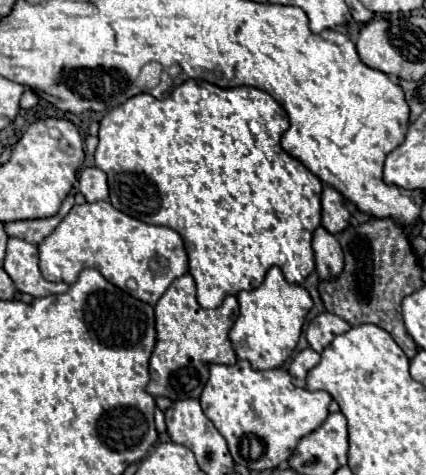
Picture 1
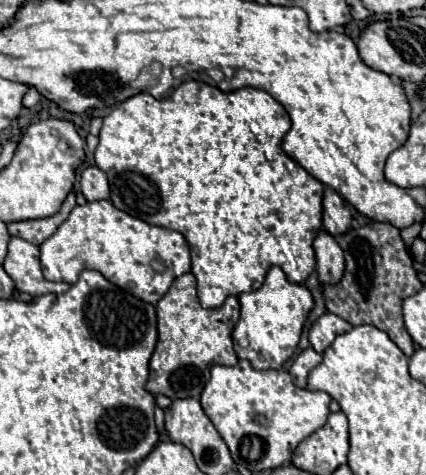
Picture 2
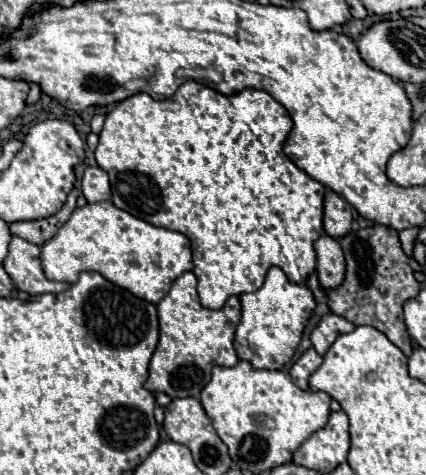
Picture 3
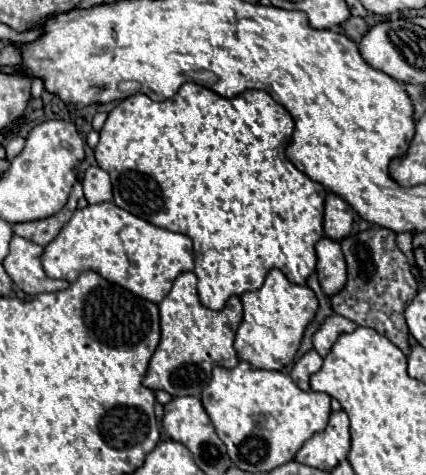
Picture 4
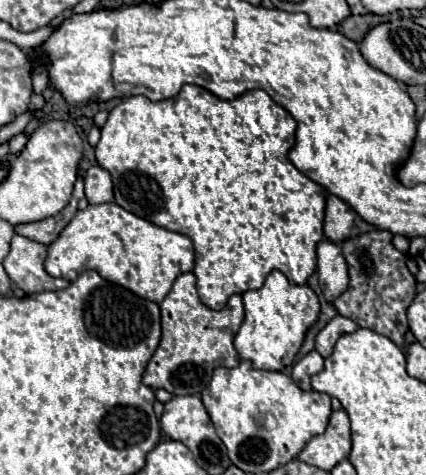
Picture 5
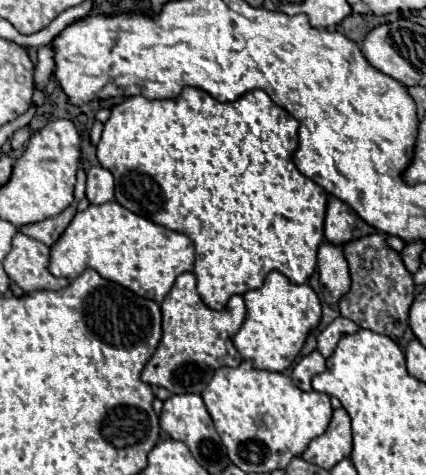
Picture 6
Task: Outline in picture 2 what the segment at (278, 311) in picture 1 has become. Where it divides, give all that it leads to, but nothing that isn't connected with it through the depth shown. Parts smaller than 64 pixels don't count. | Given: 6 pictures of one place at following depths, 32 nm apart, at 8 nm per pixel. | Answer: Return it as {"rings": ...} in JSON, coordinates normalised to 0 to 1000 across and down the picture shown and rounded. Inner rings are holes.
{"rings":[[[638,560],[624,577],[615,606],[596,615],[577,615],[559,623],[563,632],[563,674],[545,699],[549,737],[563,758],[582,758],[601,779],[662,775],[690,745],[714,678],[737,648],[737,632],[728,611],[714,598],[676,594],[671,577]]]}

